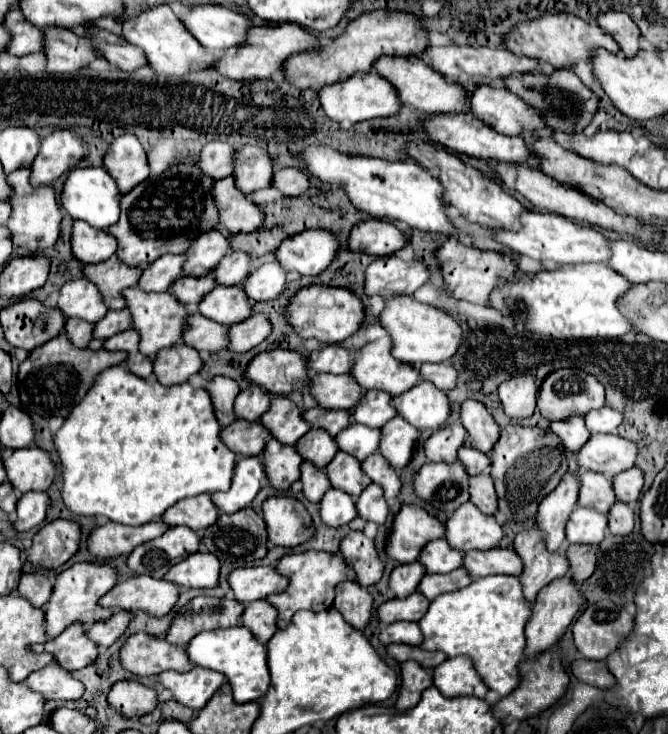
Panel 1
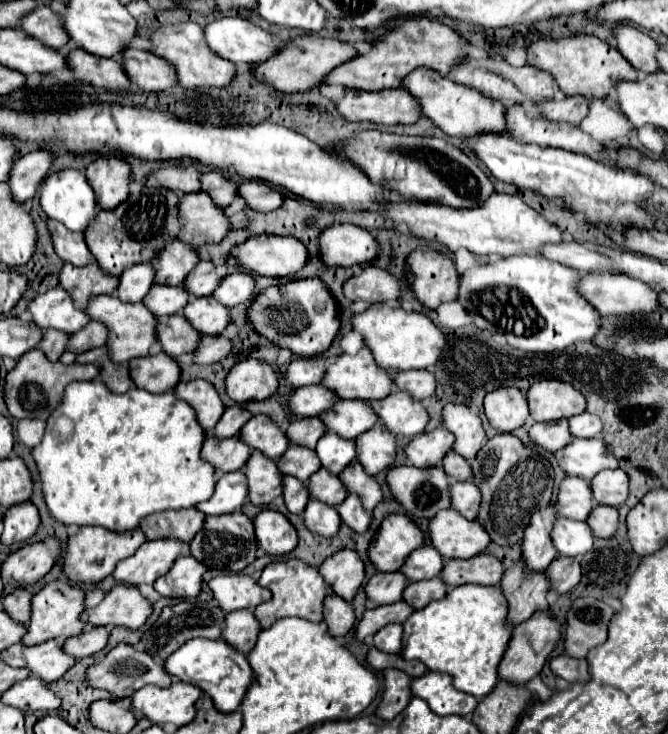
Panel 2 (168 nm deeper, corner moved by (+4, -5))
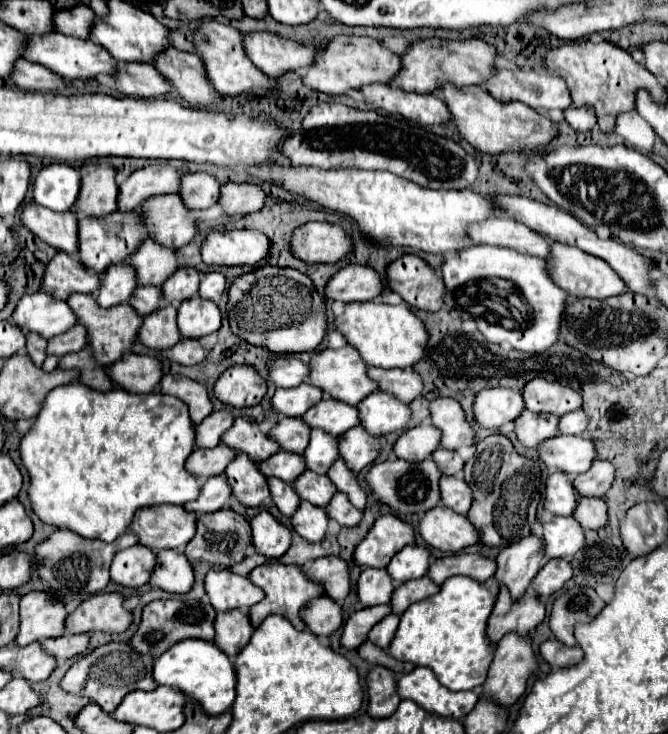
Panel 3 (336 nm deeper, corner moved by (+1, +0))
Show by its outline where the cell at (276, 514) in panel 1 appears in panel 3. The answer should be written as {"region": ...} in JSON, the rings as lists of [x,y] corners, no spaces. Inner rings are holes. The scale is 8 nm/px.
{"region":[[[261,511],[259,515],[255,515],[251,519],[251,529],[253,529],[253,545],[257,553],[265,555],[267,559],[279,559],[291,547],[293,541],[291,531],[269,511]]]}

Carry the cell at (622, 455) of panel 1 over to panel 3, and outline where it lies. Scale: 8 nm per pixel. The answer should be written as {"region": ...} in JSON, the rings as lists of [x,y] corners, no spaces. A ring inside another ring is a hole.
{"region":[[[557,435],[555,439],[547,439],[547,443],[539,445],[537,451],[549,469],[559,469],[571,477],[589,471],[591,463],[597,459],[595,441],[575,435]]]}

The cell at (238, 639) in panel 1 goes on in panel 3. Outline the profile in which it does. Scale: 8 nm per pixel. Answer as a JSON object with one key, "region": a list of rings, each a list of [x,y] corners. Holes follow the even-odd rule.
{"region":[[[185,639],[179,641],[175,647],[165,651],[153,667],[153,679],[159,685],[171,685],[179,691],[185,691],[189,697],[199,699],[203,703],[203,711],[209,715],[219,715],[229,711],[235,701],[235,665],[233,659],[223,653],[215,643],[205,639]]]}

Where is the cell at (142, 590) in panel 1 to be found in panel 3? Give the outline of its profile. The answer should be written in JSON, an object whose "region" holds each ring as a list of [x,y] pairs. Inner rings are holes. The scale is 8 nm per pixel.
{"region":[[[97,593],[89,597],[67,617],[67,631],[125,631],[133,623],[133,613],[123,607],[123,601],[125,597],[121,593]]]}

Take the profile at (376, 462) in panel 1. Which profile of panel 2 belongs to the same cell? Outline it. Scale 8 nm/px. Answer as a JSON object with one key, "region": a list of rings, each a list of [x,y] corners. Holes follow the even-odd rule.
{"region":[[[356,460],[348,464],[348,468],[344,468],[344,472],[338,474],[338,478],[342,480],[344,488],[348,488],[348,492],[356,492],[360,496],[364,510],[374,510],[374,506],[382,500],[382,490],[378,482],[372,476],[368,476]]]}

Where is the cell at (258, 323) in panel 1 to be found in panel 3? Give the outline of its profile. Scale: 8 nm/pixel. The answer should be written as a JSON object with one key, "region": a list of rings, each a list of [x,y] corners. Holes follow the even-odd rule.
{"region":[[[181,339],[179,345],[163,351],[167,359],[181,363],[181,365],[197,365],[205,361],[207,353],[209,353],[209,347],[203,347],[199,339]]]}

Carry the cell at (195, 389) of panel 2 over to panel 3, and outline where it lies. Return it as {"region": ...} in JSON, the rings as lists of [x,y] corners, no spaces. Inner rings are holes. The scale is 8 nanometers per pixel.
{"region":[[[163,375],[161,391],[167,393],[167,395],[175,395],[181,401],[185,401],[187,407],[189,407],[191,421],[195,425],[199,425],[207,415],[213,413],[213,403],[211,403],[211,397],[207,393],[207,387],[189,379],[189,377]]]}

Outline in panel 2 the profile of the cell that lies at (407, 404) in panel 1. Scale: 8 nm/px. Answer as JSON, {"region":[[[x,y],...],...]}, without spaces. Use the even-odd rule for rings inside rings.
{"region":[[[392,390],[386,398],[372,400],[370,408],[392,434],[414,438],[416,434],[422,434],[428,424],[428,412],[422,402],[412,400],[400,390]]]}

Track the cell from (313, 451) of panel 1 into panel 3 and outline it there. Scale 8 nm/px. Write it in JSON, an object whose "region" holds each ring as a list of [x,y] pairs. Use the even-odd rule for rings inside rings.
{"region":[[[279,451],[275,455],[271,455],[267,461],[259,463],[259,469],[267,475],[267,477],[279,477],[287,483],[293,483],[305,469],[305,461],[303,455],[299,453],[289,453],[289,451]]]}

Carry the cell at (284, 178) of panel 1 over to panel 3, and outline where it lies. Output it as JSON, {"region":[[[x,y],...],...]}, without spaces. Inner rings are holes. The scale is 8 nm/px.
{"region":[[[227,183],[221,187],[221,199],[227,215],[247,215],[261,211],[261,207],[267,201],[267,193],[261,185],[249,185],[249,183]]]}

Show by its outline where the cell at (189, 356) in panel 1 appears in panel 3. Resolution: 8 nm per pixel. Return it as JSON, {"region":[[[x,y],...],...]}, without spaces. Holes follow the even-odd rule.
{"region":[[[137,353],[123,355],[123,359],[113,363],[107,371],[111,371],[115,385],[135,393],[155,391],[163,377],[161,361],[157,357],[137,355]]]}

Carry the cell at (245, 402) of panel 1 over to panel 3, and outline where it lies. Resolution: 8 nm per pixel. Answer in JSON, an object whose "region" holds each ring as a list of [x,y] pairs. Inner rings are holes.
{"region":[[[213,411],[203,423],[195,427],[195,437],[197,437],[197,447],[215,447],[221,443],[221,435],[231,429],[235,423],[235,417],[227,411]]]}

